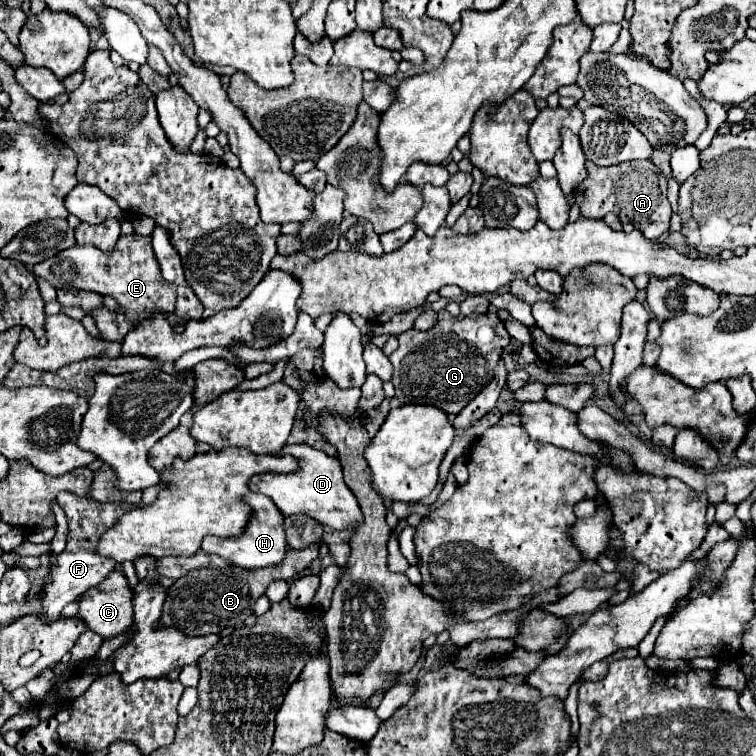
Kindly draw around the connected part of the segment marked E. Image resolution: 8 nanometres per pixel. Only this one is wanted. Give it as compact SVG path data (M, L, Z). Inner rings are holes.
M120 236L114 252L102 252L94 246L72 246L36 264L32 272L34 276L48 280L58 290L78 288L98 292L102 296L112 296L124 308L126 318L134 320L136 324L140 324L144 318L150 318L156 312L174 312L176 286L162 280L148 236Z

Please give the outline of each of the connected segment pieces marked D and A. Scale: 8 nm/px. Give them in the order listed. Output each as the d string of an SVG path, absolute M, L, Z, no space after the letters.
M306 444L284 446L278 454L296 456L300 460L300 470L292 472L292 474L252 476L252 480L250 480L252 492L272 498L284 516L306 514L306 516L314 518L316 522L330 526L334 530L348 530L348 528L354 528L354 524L362 522L362 510L358 506L354 492L350 492L350 488L344 482L342 464L338 464L338 458L332 458L326 452L306 446Z
M636 160L610 168L586 162L586 170L588 178L574 190L574 202L584 218L604 218L612 212L620 218L620 222L630 222L634 228L642 230L648 240L658 240L658 236L668 230L672 216L672 208L666 198L668 184L666 176L654 166L652 160Z

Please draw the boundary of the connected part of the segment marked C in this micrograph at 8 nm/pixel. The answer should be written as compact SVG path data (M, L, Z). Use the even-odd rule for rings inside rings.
M112 572L102 584L98 584L96 588L90 588L82 602L80 602L80 618L86 622L86 626L100 634L102 638L112 638L112 636L118 636L118 634L124 634L128 632L128 628L134 624L134 592L132 588L128 586L128 580L122 572Z

